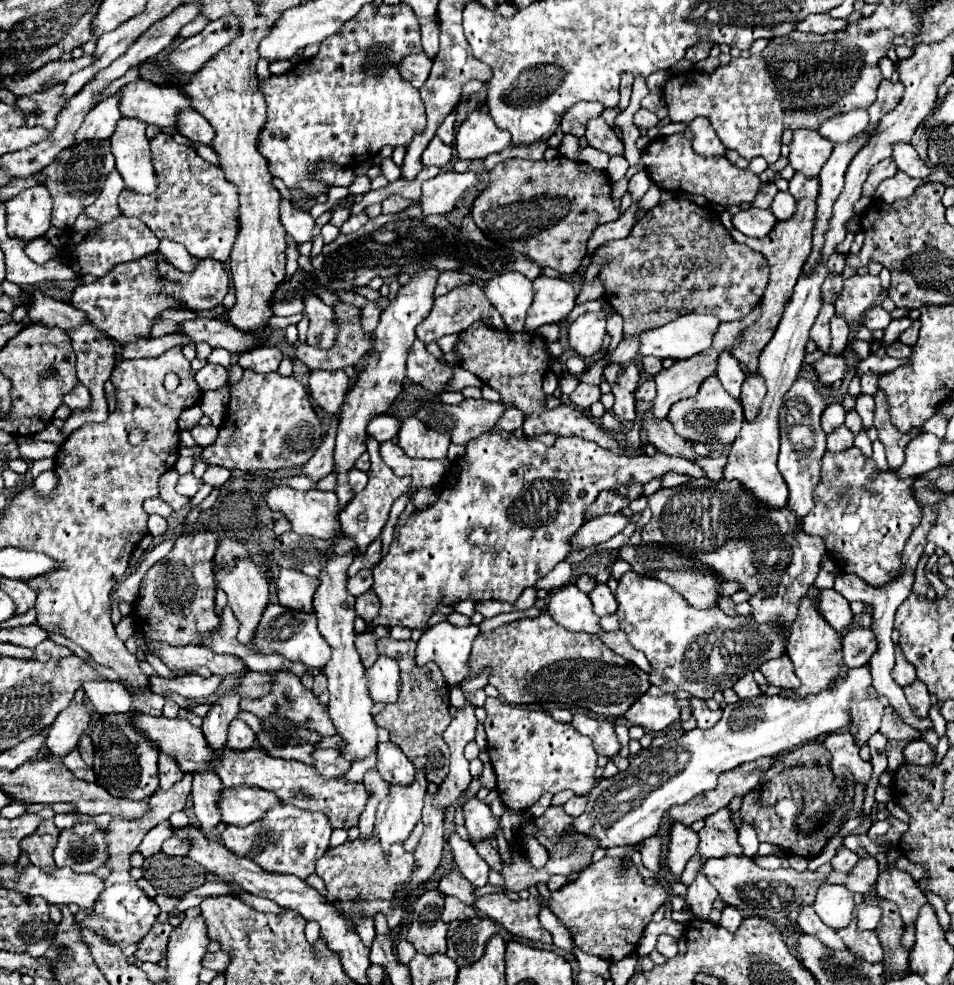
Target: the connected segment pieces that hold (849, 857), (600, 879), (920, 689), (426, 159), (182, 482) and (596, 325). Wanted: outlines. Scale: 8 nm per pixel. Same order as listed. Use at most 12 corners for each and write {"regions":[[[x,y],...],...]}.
{"regions":[[[839,846],[831,866],[837,872],[849,872],[859,858],[855,852]],[[605,856],[545,904],[583,952],[635,954],[661,884]],[[915,680],[905,688],[907,702],[917,718],[927,718],[933,704],[925,684]],[[437,136],[423,152],[423,166],[447,166],[451,146]],[[187,472],[177,482],[177,492],[193,498],[203,484],[201,478]],[[605,312],[581,314],[567,332],[569,346],[591,358],[605,338]]]}

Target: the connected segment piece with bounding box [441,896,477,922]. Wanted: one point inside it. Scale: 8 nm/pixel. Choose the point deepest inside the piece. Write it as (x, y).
(454, 908)

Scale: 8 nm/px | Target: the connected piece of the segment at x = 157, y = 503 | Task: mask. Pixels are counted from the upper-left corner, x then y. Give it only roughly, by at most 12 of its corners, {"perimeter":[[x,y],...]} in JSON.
{"perimeter":[[147,498],[143,508],[147,514],[167,518],[171,506],[161,498]]}

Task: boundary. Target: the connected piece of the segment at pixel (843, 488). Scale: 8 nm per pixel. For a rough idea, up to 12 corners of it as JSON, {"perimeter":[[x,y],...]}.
{"perimeter":[[825,452],[801,528],[871,586],[901,574],[915,478]]}

